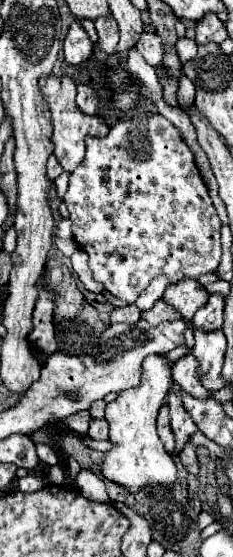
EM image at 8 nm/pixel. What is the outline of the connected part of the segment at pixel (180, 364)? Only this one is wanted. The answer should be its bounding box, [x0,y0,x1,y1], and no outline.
[173,354,211,398]

